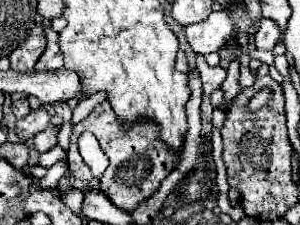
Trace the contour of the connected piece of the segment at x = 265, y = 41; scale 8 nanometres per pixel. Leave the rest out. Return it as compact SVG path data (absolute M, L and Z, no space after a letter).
M262 20L260 30L254 36L256 48L258 50L272 50L278 40L280 40L280 30L276 28L276 24L270 22L270 20Z

